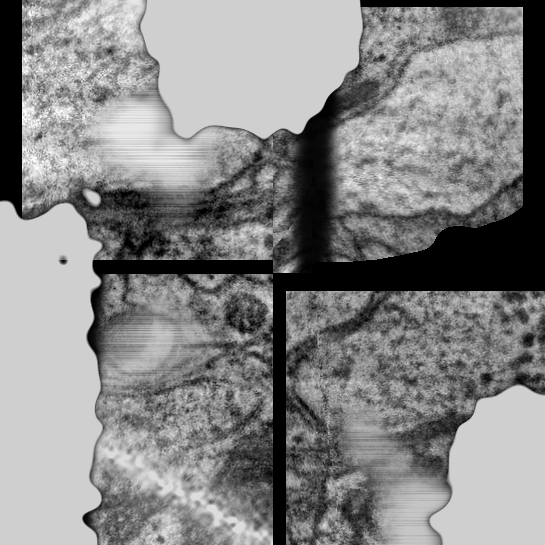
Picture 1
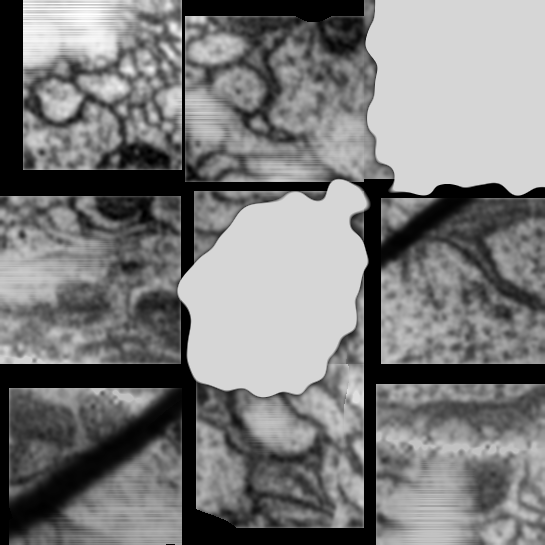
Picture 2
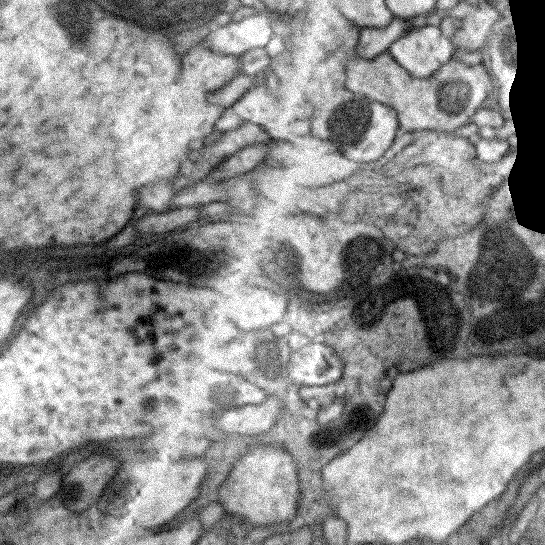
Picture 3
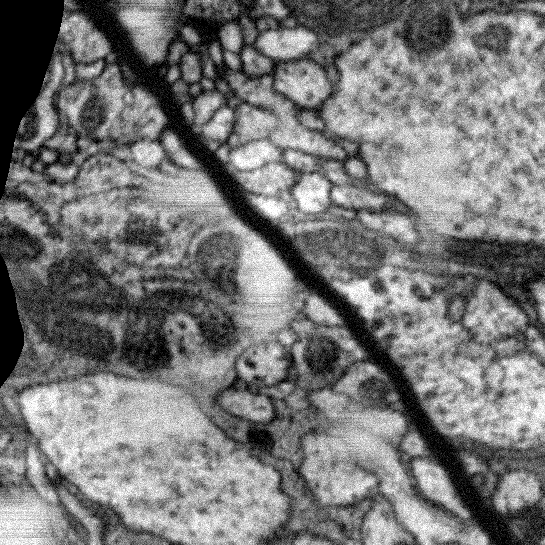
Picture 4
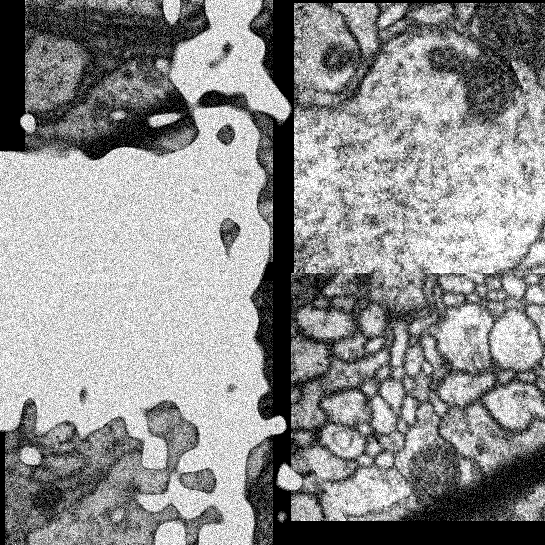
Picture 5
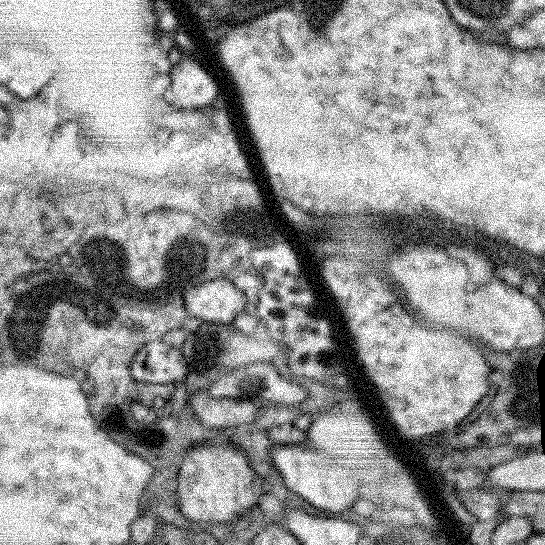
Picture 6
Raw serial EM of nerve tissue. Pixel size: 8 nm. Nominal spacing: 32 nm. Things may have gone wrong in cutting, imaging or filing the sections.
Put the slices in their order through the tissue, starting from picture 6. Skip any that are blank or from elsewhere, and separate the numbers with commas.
6, 3, 1, 5, 4, 2

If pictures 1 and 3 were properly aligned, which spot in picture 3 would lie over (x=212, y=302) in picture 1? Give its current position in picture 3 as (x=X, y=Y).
(x=425, y=88)

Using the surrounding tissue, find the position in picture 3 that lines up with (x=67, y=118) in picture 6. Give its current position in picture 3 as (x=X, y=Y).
(x=382, y=100)

